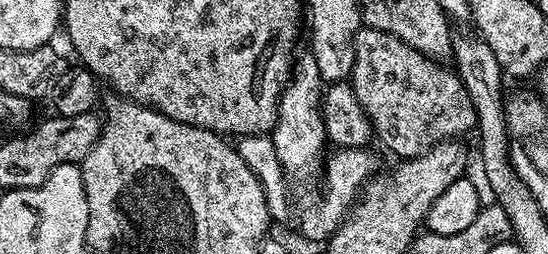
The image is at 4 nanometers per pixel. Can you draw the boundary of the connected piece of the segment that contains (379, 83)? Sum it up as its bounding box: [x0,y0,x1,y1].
[351,27,477,158]

